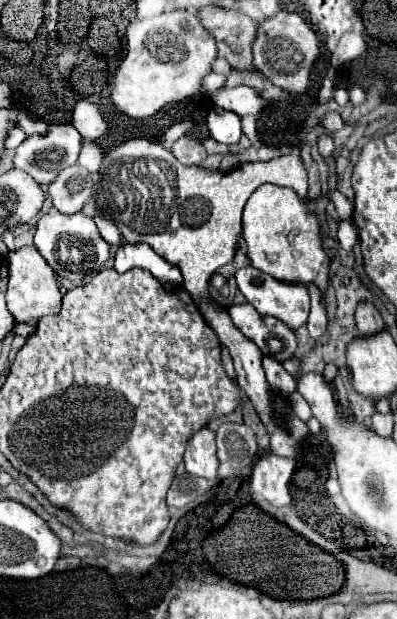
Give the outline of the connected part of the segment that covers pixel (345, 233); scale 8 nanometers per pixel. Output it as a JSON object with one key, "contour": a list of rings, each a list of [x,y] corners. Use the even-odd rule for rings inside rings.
{"contour":[[[342,220],[340,222],[340,226],[338,226],[338,242],[340,242],[340,248],[348,250],[348,252],[358,242],[358,230],[352,224],[352,220]]]}

